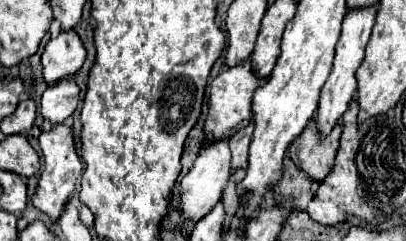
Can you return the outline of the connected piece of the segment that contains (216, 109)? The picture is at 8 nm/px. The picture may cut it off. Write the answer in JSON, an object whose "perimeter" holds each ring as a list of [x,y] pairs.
{"perimeter":[[[245,61],[235,67],[227,67],[221,71],[213,81],[211,81],[211,93],[209,93],[209,113],[205,121],[205,133],[213,133],[213,139],[223,139],[231,137],[235,131],[241,127],[247,127],[251,121],[251,103],[253,103],[253,93],[257,87],[267,83],[267,77],[257,77],[251,63]]]}

